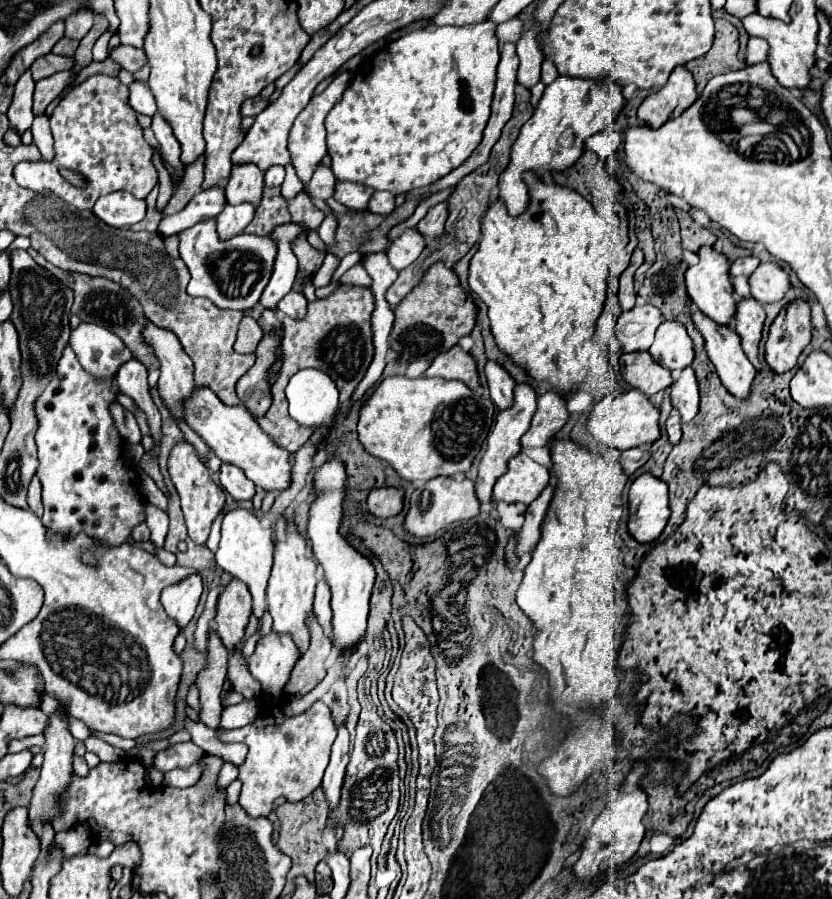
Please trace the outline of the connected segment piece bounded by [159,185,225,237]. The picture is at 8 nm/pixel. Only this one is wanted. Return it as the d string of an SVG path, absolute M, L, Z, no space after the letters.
M213 185L213 189L203 189L187 203L187 207L183 211L163 217L163 221L159 225L159 233L163 237L169 237L169 235L175 235L175 233L195 225L197 221L201 221L205 217L217 217L221 213L223 205L225 205L223 187Z

